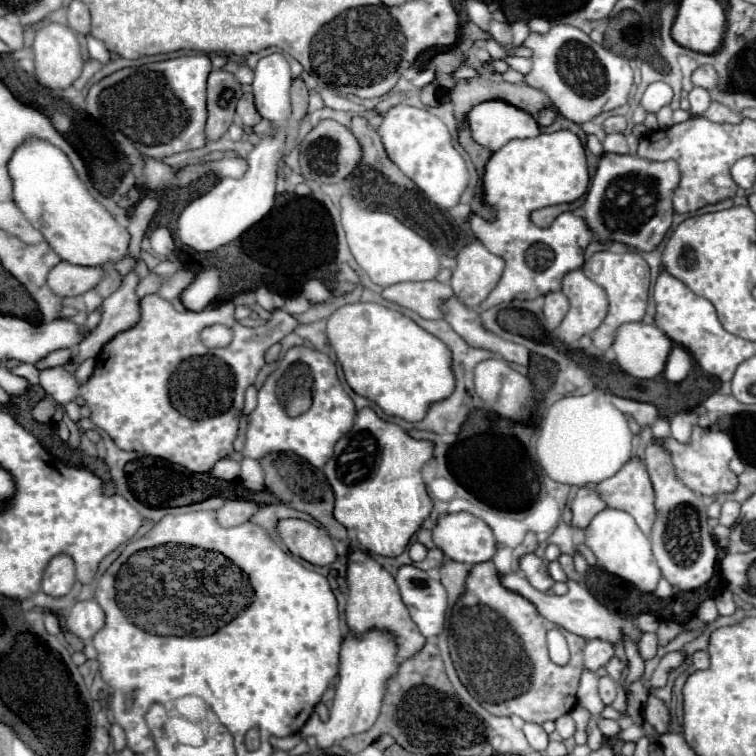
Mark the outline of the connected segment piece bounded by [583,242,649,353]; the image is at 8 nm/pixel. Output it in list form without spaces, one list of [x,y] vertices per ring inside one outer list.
[[[614,242],[606,250],[601,250],[597,254],[593,254],[585,266],[583,266],[585,276],[589,276],[591,280],[595,280],[599,286],[603,286],[603,290],[607,292],[609,298],[609,314],[603,320],[603,324],[591,334],[593,344],[606,353],[613,340],[615,340],[615,332],[619,328],[619,324],[627,324],[627,322],[641,322],[647,310],[647,294],[649,294],[649,266],[647,262],[641,258],[641,253],[637,250],[628,248],[624,244]]]

